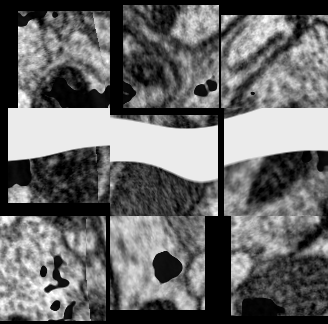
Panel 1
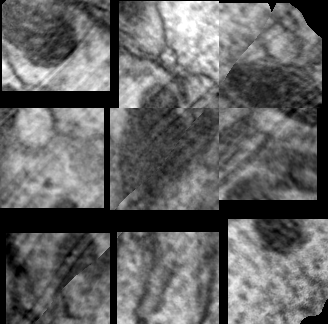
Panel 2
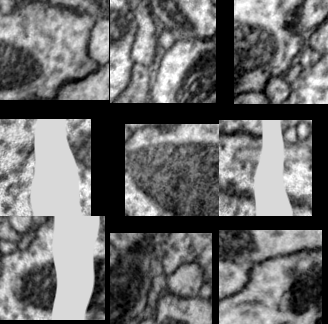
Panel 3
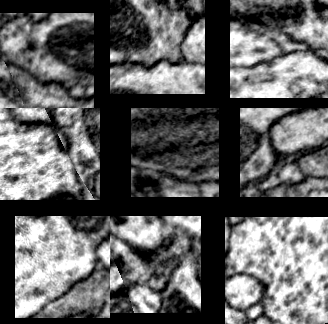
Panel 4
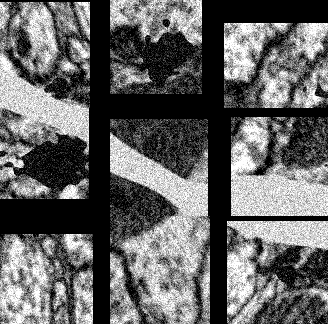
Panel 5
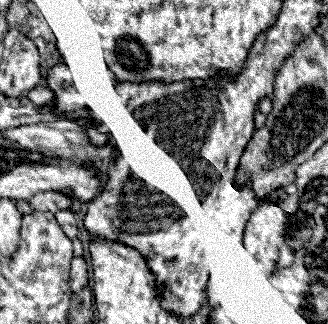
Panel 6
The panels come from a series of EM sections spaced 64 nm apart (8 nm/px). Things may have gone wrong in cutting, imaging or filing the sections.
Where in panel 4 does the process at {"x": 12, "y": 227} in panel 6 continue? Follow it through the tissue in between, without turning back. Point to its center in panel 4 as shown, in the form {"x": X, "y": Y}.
{"x": 240, "y": 291}

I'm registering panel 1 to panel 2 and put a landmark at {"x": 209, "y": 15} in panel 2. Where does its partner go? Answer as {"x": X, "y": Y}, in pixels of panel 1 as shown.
{"x": 21, "y": 286}

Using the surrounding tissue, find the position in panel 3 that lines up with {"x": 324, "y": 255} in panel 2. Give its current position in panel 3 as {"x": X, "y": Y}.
{"x": 18, "y": 196}

